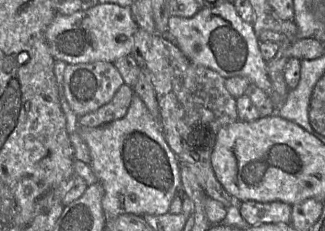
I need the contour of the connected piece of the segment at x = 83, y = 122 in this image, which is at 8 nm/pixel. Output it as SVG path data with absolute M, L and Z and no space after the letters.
M121 85L111 101L93 112L78 117L78 125L94 128L121 119L128 111L133 94L132 87Z

